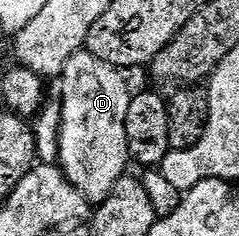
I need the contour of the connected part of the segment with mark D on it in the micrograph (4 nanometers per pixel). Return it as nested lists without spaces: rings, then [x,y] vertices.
[[[79,50],[66,63],[61,71],[59,83],[61,83],[61,128],[59,129],[59,153],[57,158],[59,166],[69,179],[69,184],[80,195],[84,195],[90,201],[100,201],[111,193],[113,186],[126,174],[130,166],[131,156],[127,145],[127,105],[131,98],[131,90],[125,84],[125,79],[120,70],[112,67],[107,61],[95,57],[90,51]]]

